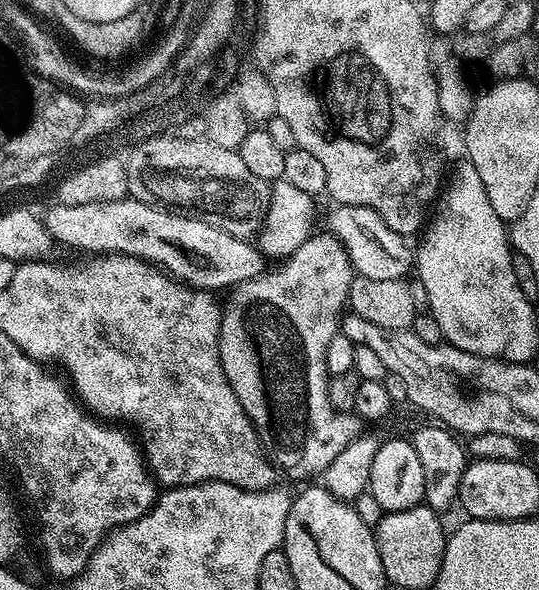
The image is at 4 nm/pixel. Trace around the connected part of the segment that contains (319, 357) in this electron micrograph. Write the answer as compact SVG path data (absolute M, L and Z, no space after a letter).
M331 233L323 234L313 234L305 243L298 245L298 249L292 256L283 260L279 265L273 266L276 267L273 271L265 269L252 280L232 287L226 295L228 300L223 300L220 312L220 360L222 361L222 369L230 381L230 389L234 389L234 397L238 397L246 417L255 427L271 462L281 472L288 471L288 475L292 479L308 479L311 475L319 476L330 465L330 461L334 461L334 457L338 457L338 453L342 453L342 449L346 449L346 445L350 445L350 441L358 433L358 427L356 427L358 426L358 420L355 414L341 413L334 410L330 405L328 400L329 374L326 369L326 345L330 345L330 341L336 336L338 328L341 326L342 312L348 302L354 272L352 263L348 260L348 254L345 253L344 247L338 242L335 235Z

